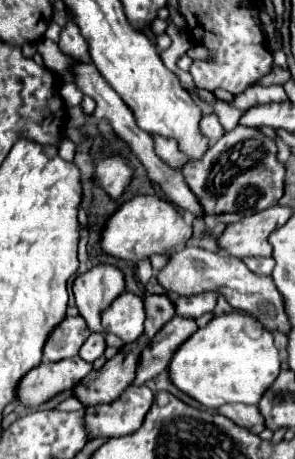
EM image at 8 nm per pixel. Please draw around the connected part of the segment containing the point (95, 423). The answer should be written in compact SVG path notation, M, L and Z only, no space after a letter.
M130 386L118 400L86 408L86 428L92 438L126 436L142 426L152 402L154 392L148 386Z

